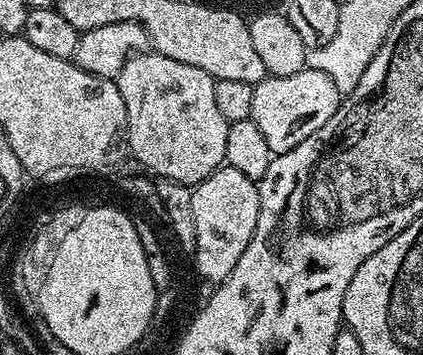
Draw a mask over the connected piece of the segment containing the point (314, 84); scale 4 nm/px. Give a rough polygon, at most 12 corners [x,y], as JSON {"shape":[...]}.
{"shape":[[303,69],[255,85],[250,119],[272,155],[313,136],[341,95]]}

